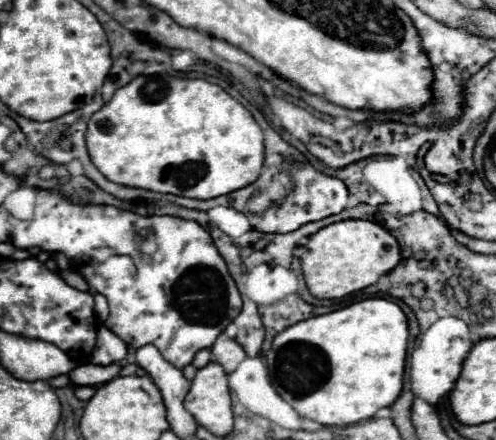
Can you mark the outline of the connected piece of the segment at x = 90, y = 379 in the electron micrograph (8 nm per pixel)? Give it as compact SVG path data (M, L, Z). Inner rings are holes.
M85 363L85 365L77 365L75 371L69 373L69 379L73 385L103 385L113 377L117 377L119 371L121 367L117 363L105 367L95 363Z

